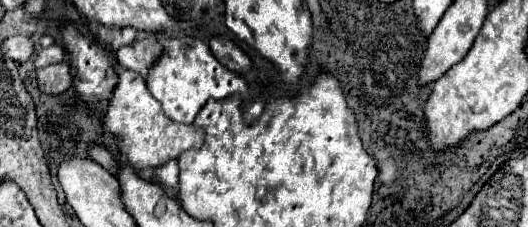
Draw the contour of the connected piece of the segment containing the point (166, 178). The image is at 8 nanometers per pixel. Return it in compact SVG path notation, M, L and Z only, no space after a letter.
M173 159L173 161L165 163L165 165L161 165L161 167L155 171L155 175L157 175L157 179L159 179L161 185L171 187L171 189L177 187L177 183L179 183L179 165L177 165L177 161Z

